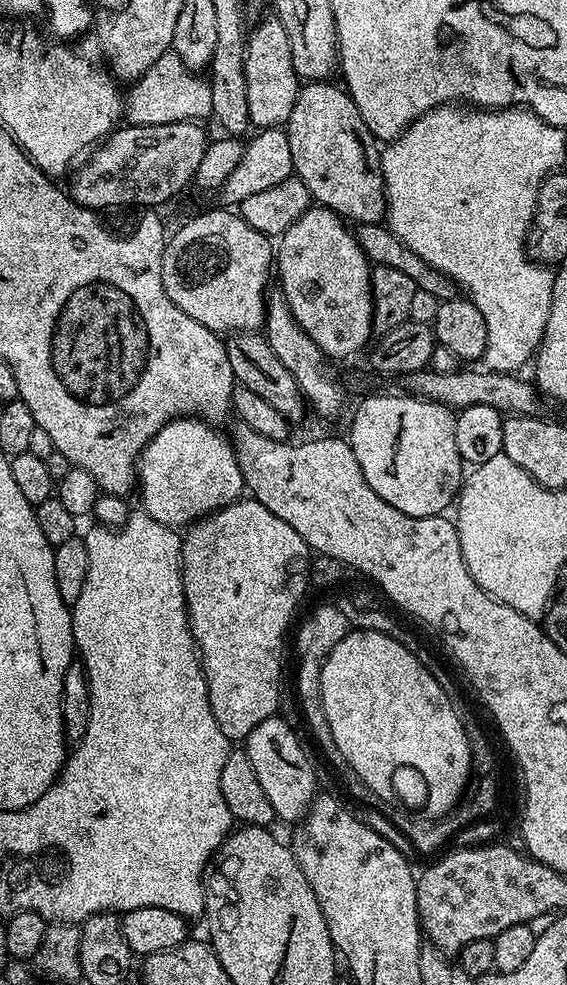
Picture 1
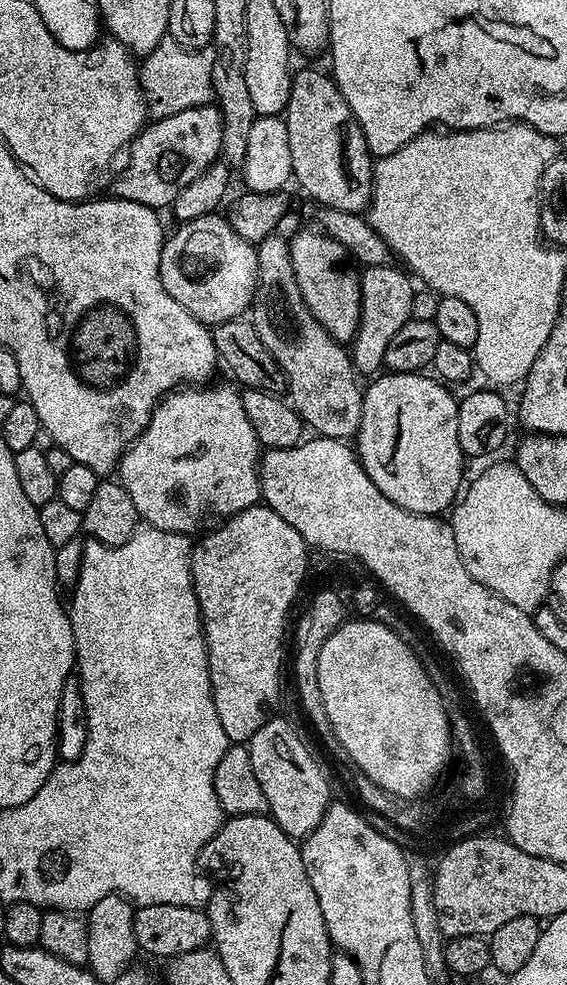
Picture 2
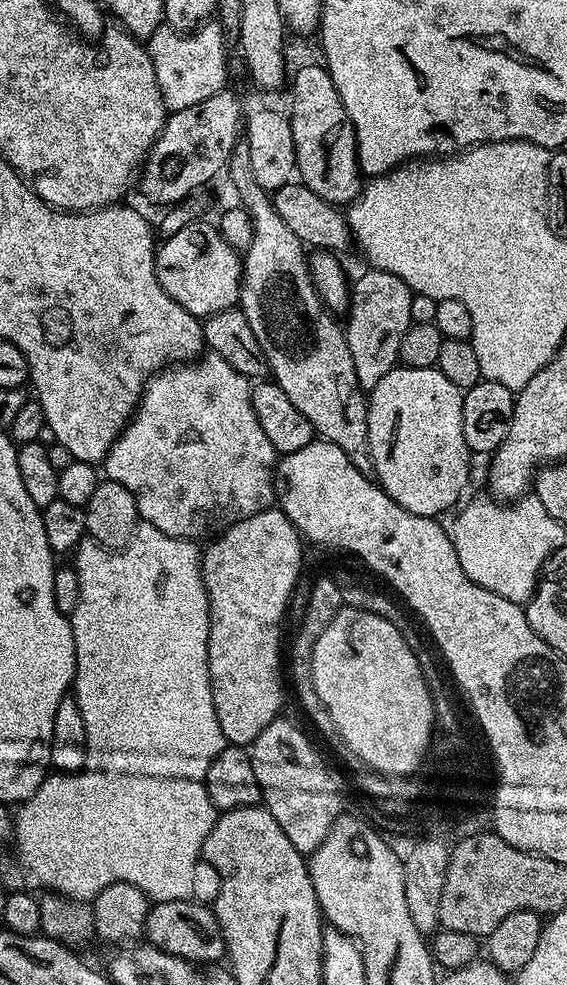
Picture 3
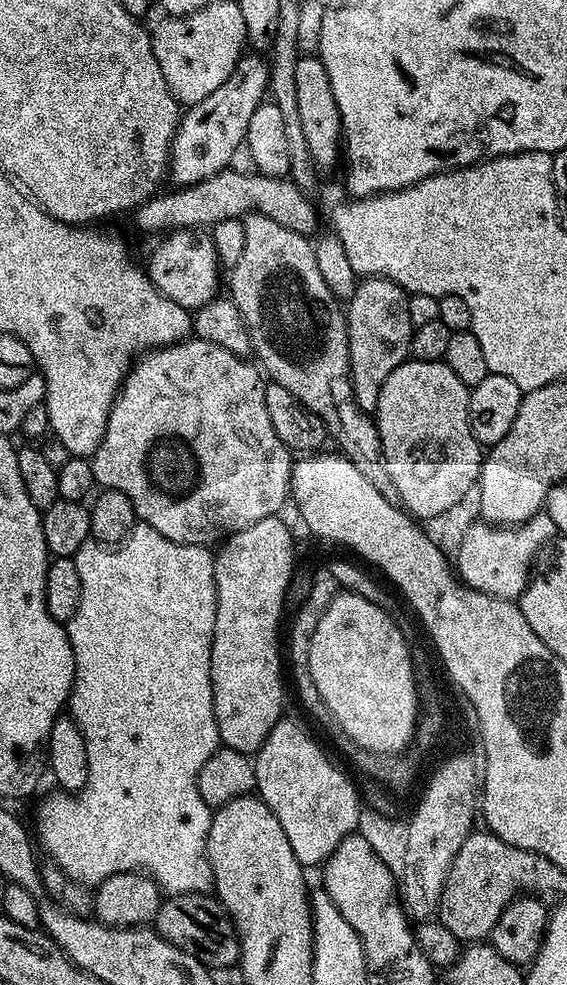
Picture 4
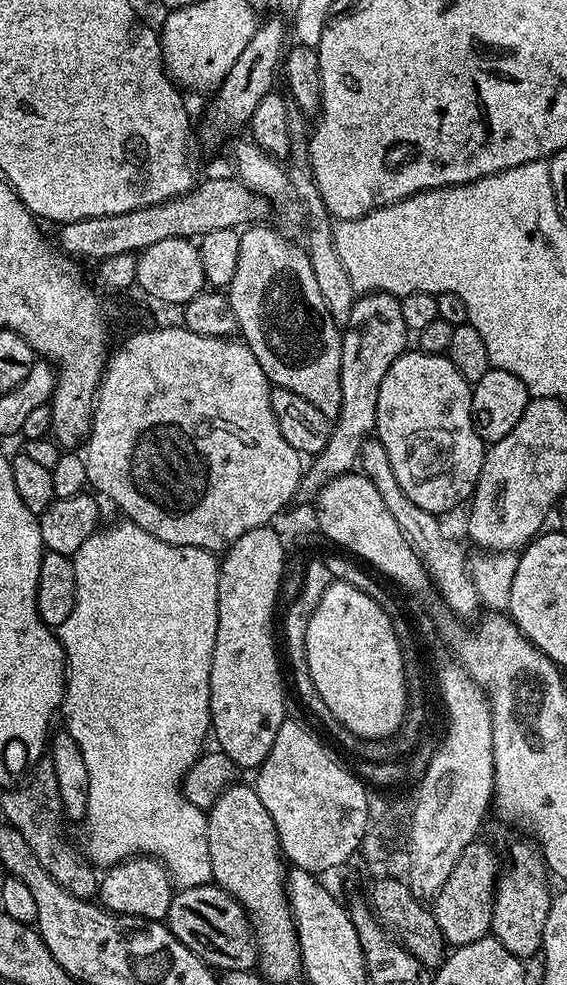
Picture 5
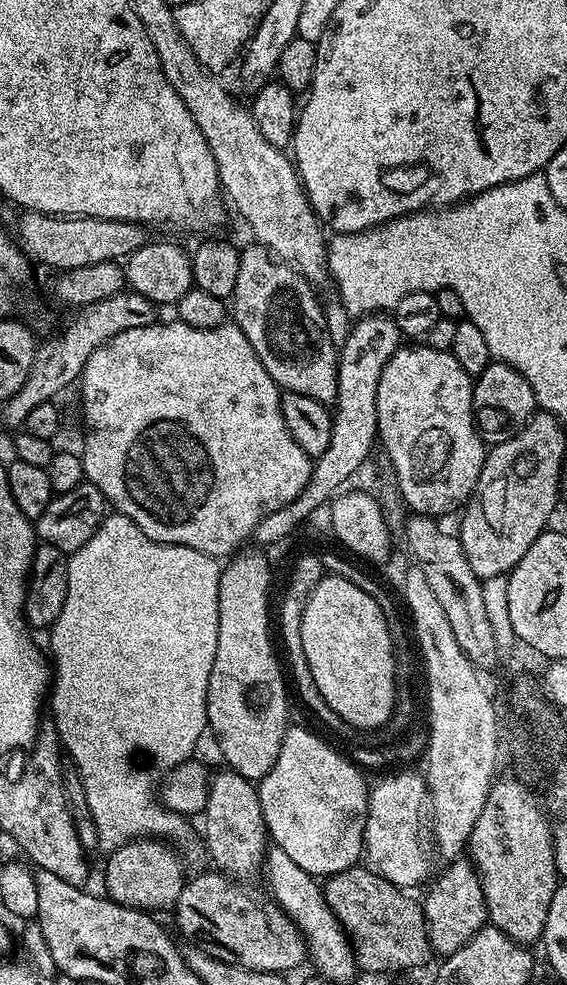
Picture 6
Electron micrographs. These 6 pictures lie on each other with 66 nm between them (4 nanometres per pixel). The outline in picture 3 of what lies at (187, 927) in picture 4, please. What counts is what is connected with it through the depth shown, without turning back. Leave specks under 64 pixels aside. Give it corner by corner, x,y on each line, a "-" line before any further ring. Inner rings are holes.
195,899
153,903
144,923
143,939
166,954
191,960
197,966
212,966
226,956
222,930
218,926
215,911
209,905
207,908
204,904
196,903

